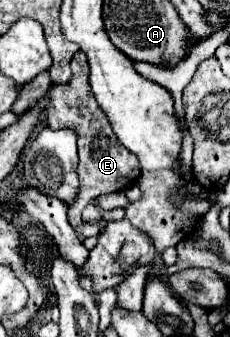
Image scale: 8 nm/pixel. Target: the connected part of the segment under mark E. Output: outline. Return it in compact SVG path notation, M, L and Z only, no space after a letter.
M78 50L70 62L72 66L72 78L66 84L56 84L50 88L50 102L46 106L46 124L48 128L70 128L78 134L78 152L80 152L80 164L78 164L78 178L80 178L80 190L68 210L68 222L72 226L80 224L80 212L88 206L88 202L100 194L110 194L118 190L128 190L134 186L140 178L140 164L136 162L136 156L120 144L116 138L110 120L100 110L100 106L94 100L94 94L88 84L88 62L82 50Z

